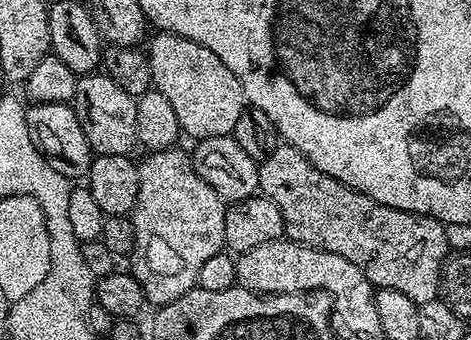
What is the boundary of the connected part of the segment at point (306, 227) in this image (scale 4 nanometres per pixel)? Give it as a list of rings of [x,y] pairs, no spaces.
[[[279,143],[276,151],[272,151],[272,155],[260,162],[258,187],[261,196],[272,199],[272,203],[280,207],[280,215],[284,215],[285,236],[289,240],[298,241],[313,249],[323,249],[332,255],[340,255],[348,259],[348,263],[356,263],[356,267],[366,272],[366,278],[375,290],[401,291],[418,306],[439,300],[439,285],[442,267],[448,258],[448,246],[445,241],[445,225],[436,217],[421,217],[419,213],[400,211],[396,207],[388,207],[383,201],[372,199],[367,193],[357,193],[352,187],[312,167],[303,153],[285,143]]]

